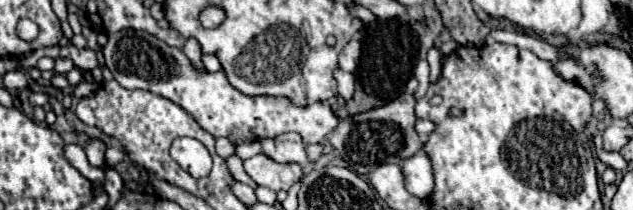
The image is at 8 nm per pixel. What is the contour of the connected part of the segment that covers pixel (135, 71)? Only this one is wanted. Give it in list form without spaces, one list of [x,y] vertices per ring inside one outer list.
[[[119,30],[109,34],[109,42],[103,48],[103,58],[105,66],[123,88],[149,90],[179,104],[197,120],[203,130],[215,138],[225,136],[235,146],[273,138],[285,132],[297,132],[301,134],[303,144],[315,144],[325,140],[337,126],[337,116],[329,104],[315,102],[309,106],[295,106],[289,98],[245,96],[229,84],[223,70],[197,70],[183,50],[171,48],[163,40],[141,30]]]

